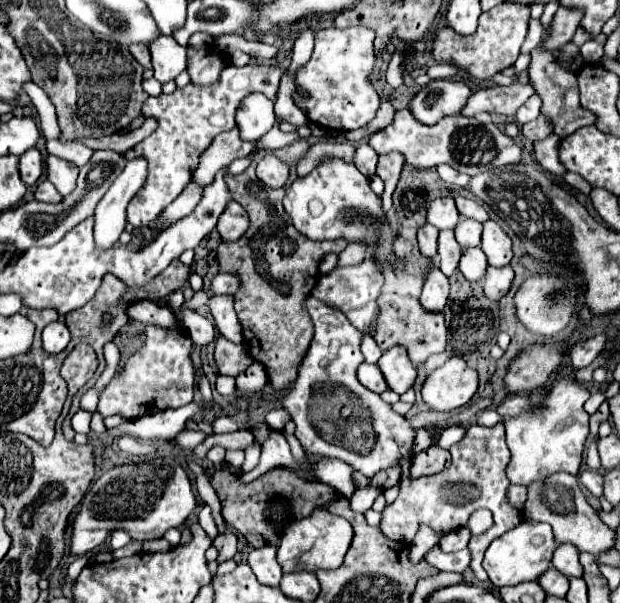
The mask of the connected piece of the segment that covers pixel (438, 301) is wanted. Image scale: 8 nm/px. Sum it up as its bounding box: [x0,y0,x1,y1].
[420,268,450,312]

